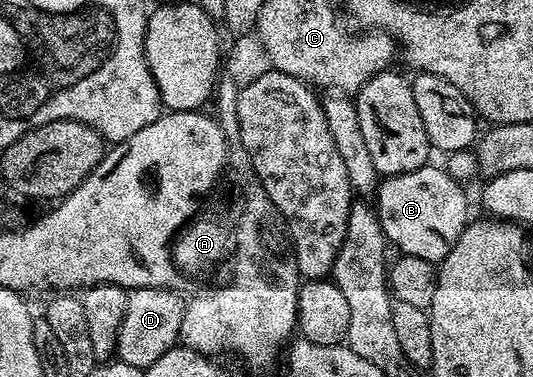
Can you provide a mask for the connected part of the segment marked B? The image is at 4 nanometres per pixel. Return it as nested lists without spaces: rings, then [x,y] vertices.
[[[425,165],[414,169],[410,173],[387,176],[379,184],[374,196],[374,206],[376,216],[380,219],[380,224],[384,230],[384,238],[389,244],[392,243],[397,248],[399,254],[410,257],[422,257],[422,261],[430,261],[437,265],[443,263],[450,253],[450,249],[458,241],[458,237],[470,222],[468,215],[468,199],[464,196],[464,191],[455,183],[453,176],[445,170],[443,166],[432,167]]]

